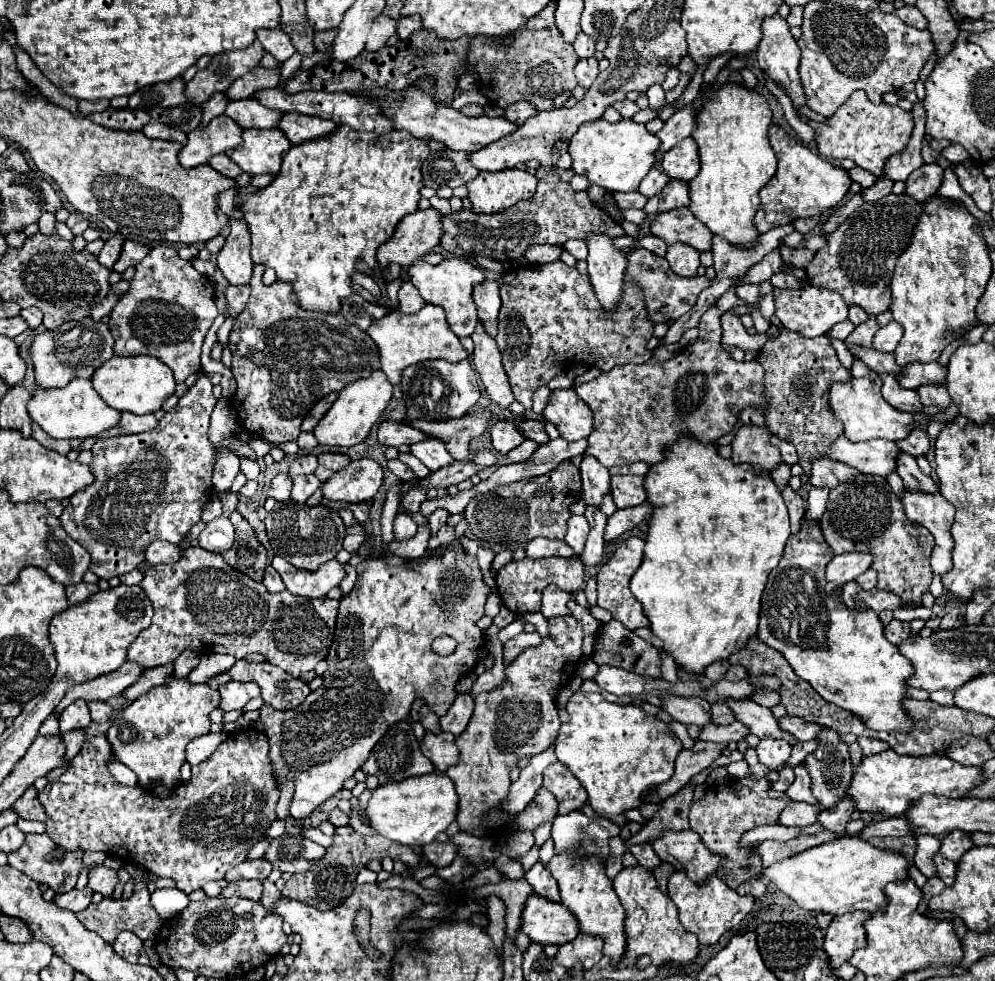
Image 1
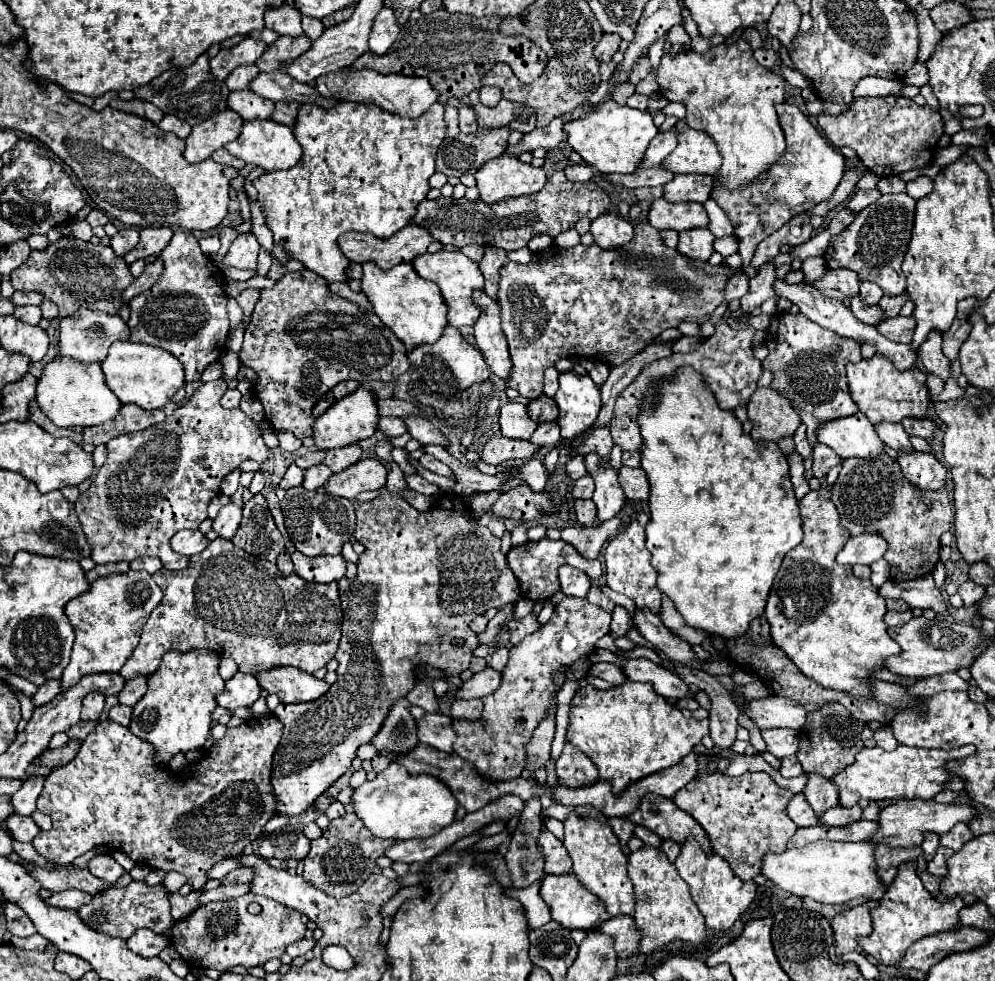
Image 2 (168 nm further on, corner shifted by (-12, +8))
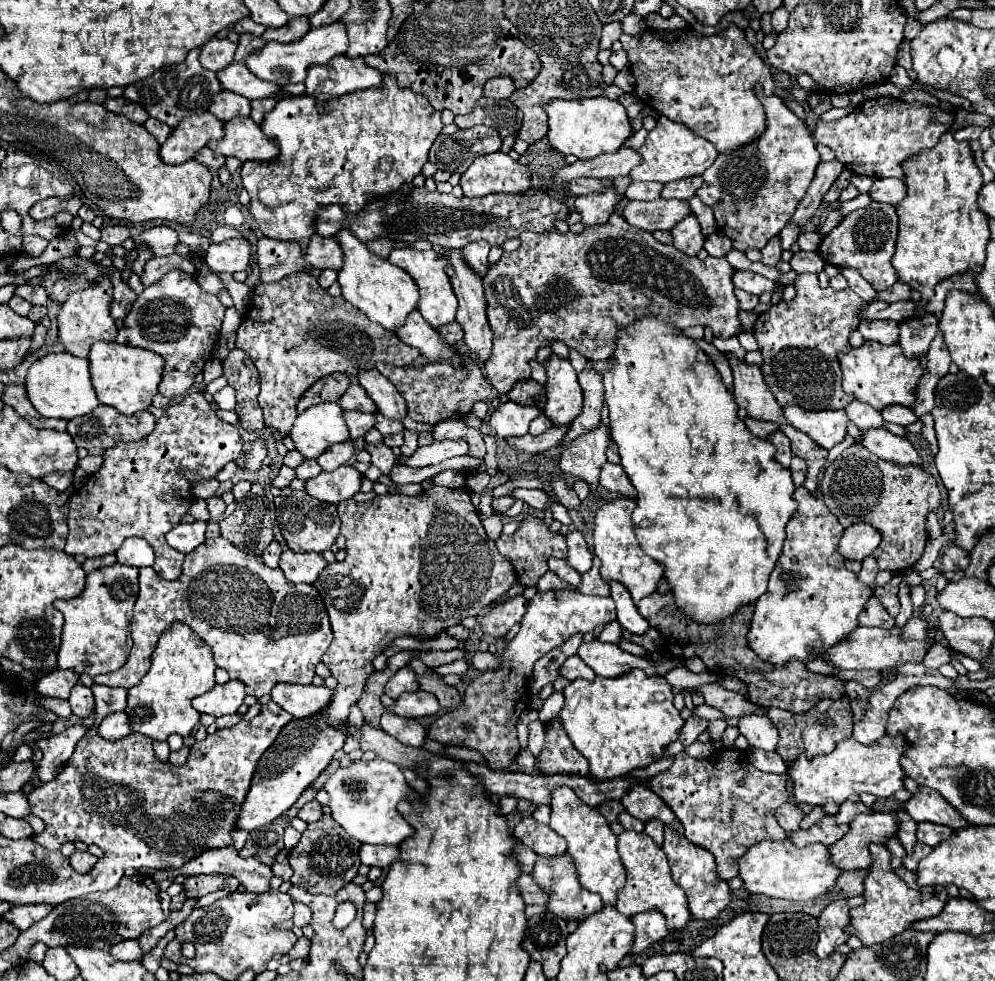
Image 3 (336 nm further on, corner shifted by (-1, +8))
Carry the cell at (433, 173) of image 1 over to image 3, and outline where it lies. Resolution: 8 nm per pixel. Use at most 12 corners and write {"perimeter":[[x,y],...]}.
{"perimeter":[[486,125],[438,135],[430,163],[464,173],[498,151],[502,139]]}

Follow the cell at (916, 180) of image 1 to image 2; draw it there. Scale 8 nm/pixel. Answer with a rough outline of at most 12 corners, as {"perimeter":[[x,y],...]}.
{"perimeter":[[925,175],[909,181],[905,193],[913,199],[933,191],[933,179]]}

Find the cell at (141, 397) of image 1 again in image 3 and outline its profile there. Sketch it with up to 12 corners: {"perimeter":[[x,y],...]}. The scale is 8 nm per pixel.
{"perimeter":[[96,341],[88,355],[102,405],[134,415],[152,405],[164,359]]}

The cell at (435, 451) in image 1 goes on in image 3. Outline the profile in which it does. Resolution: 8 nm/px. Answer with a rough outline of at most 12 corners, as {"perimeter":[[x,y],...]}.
{"perimeter":[[376,369],[360,371],[358,383],[380,413],[402,421],[406,403]]}

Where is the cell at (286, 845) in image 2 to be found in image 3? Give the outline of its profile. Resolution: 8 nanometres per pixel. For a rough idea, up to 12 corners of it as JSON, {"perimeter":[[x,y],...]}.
{"perimeter":[[272,825],[254,829],[240,849],[266,865],[284,849]]}

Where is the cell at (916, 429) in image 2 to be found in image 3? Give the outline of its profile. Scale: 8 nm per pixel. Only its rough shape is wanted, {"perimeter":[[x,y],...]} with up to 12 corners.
{"perimeter":[[890,405],[882,411],[884,421],[902,427],[918,421],[914,411],[902,405]]}

